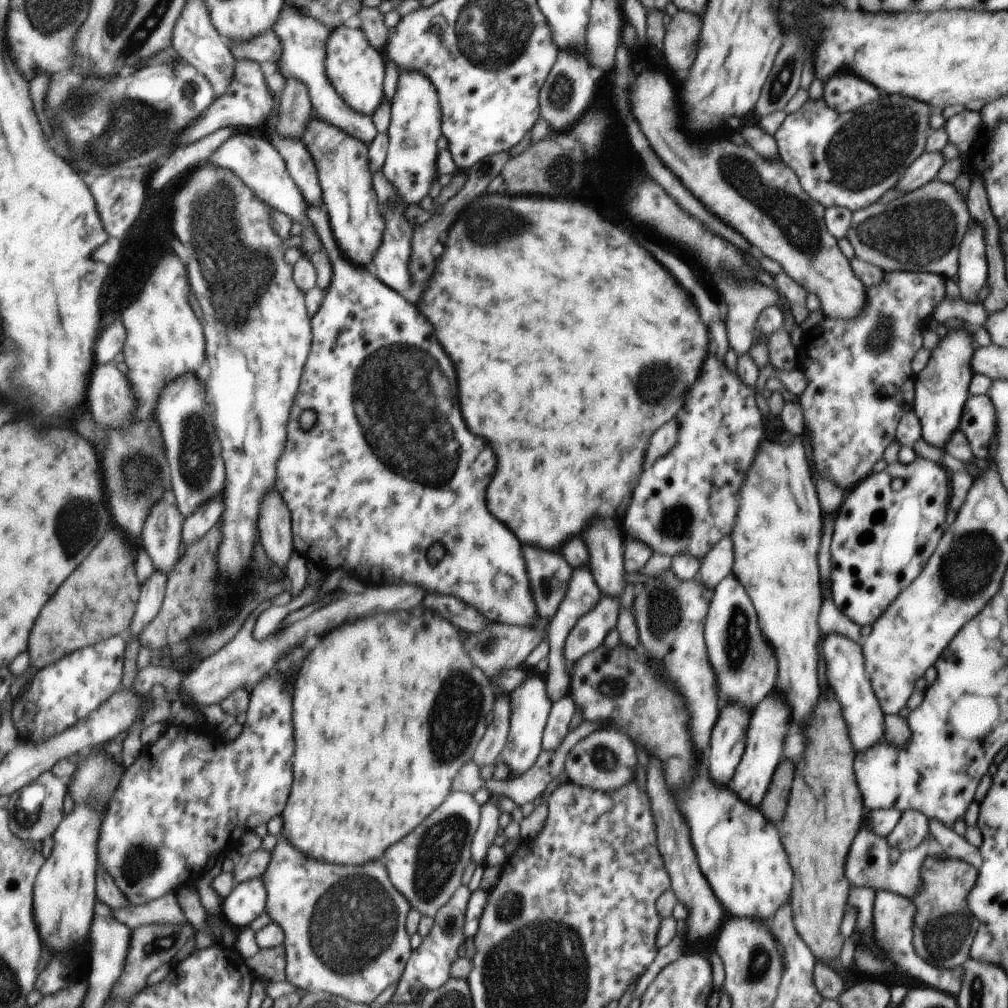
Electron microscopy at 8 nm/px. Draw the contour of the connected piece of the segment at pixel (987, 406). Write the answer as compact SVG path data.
M968 395L959 430L967 439L973 456L989 460L989 446L996 430L996 407L987 395Z

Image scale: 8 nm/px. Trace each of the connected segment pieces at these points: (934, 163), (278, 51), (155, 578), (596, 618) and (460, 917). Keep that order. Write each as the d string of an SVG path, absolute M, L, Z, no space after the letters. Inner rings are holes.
M924 152L915 162L911 163L907 171L900 178L900 183L897 185L901 192L915 190L930 180L935 179L935 175L944 160L940 152Z
M265 32L265 36L257 36L257 40L231 40L229 46L235 58L251 58L259 60L261 64L275 64L283 54L281 40L275 32Z
M155 569L142 585L136 615L130 624L129 632L136 635L138 640L144 628L160 613L164 598L168 574L161 569Z
M601 596L599 602L595 604L595 608L589 610L587 614L583 614L577 620L577 624L569 629L562 648L565 660L573 662L579 656L583 656L585 652L595 650L603 642L607 630L611 630L611 626L615 626L617 612L619 612L617 598Z
M466 886L456 888L448 902L432 916L432 927L429 932L421 937L421 943L412 952L411 958L405 963L404 974L398 980L390 1001L394 1003L419 1004L426 992L439 988L450 977L449 967L457 957L457 947L465 940L463 934L464 910L468 903L470 892Z

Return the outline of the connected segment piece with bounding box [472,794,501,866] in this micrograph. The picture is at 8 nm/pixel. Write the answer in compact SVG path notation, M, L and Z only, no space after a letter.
M497 794L490 795L482 808L480 826L477 827L477 832L473 835L472 840L472 859L475 866L483 864L489 845L492 844L493 836L497 834L498 816L501 814L498 807L499 799L500 796Z

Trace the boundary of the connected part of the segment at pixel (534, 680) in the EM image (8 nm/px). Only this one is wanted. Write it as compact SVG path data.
M529 670L526 673L529 675L508 694L508 705L510 708L508 733L498 759L505 763L508 770L508 778L505 778L505 780L523 775L535 762L536 756L541 750L542 730L552 703L547 698L544 681L539 676L531 675Z

